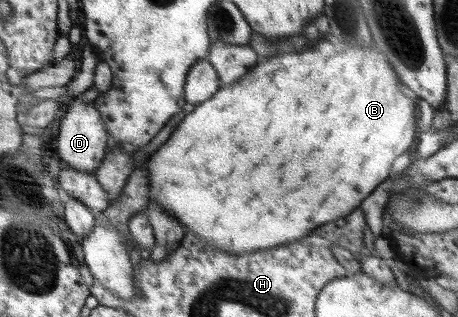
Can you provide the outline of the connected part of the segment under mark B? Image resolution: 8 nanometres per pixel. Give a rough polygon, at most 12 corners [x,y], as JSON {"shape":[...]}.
{"shape":[[385,54],[261,59],[149,159],[241,254],[311,235],[417,137]]}

